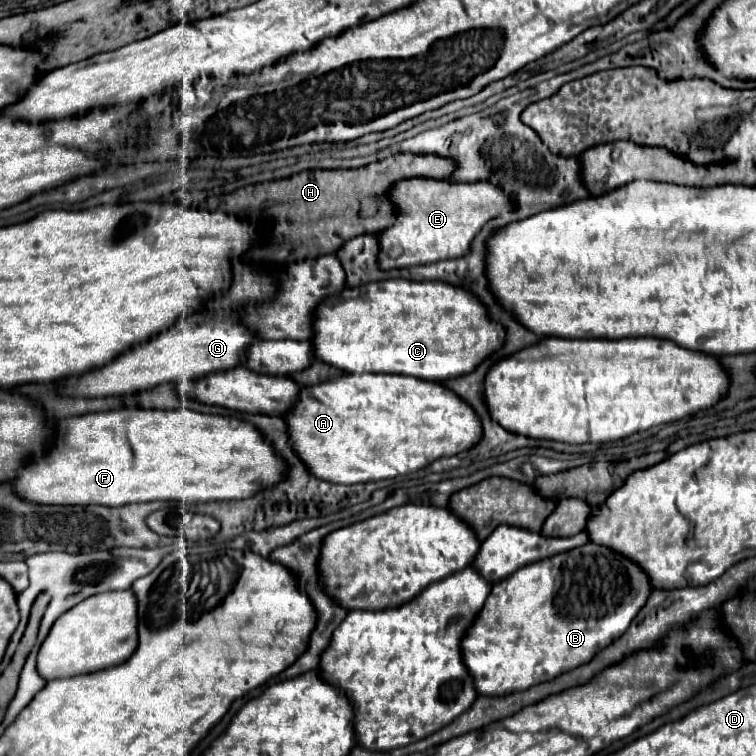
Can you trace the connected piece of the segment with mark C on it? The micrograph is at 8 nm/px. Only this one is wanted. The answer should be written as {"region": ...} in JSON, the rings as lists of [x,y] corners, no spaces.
{"region":[[[383,280],[359,288],[345,288],[341,294],[323,300],[315,316],[315,356],[323,362],[347,372],[373,374],[405,374],[421,380],[445,382],[471,374],[487,356],[503,346],[505,328],[489,318],[485,304],[461,286],[451,286],[439,280]]]}

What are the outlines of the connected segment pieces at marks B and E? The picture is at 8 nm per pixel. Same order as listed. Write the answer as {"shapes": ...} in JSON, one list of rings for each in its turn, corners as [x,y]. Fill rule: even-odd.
{"shapes":[[[[591,542],[523,566],[509,578],[493,584],[485,606],[461,638],[461,658],[473,676],[477,694],[507,696],[513,692],[523,692],[589,662],[599,650],[609,646],[629,628],[649,594],[651,584],[637,564],[605,546]]],[[[411,178],[395,184],[391,200],[397,206],[399,218],[391,228],[383,230],[379,238],[379,264],[385,270],[461,258],[471,250],[471,242],[489,220],[515,210],[515,198],[489,182]]]]}

